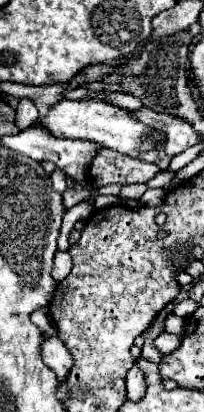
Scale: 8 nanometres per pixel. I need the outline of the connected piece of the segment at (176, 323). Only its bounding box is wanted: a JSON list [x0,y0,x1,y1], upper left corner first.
[166,314,184,336]

